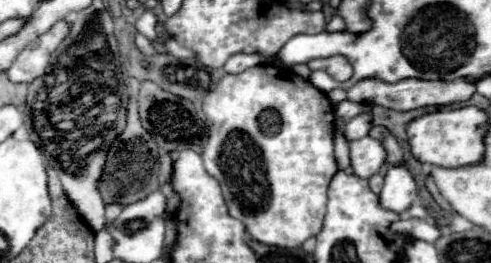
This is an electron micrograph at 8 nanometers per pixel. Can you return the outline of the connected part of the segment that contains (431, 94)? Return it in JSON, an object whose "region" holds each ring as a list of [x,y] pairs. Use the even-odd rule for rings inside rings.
{"region":[[[367,78],[367,80],[361,80],[353,88],[347,90],[347,100],[377,104],[377,106],[385,106],[385,108],[391,108],[391,110],[407,112],[407,110],[417,110],[417,108],[425,108],[425,106],[447,106],[447,104],[467,102],[473,94],[475,94],[475,82],[469,82],[467,78],[459,78],[459,80],[451,80],[451,82],[405,78],[405,80],[395,82],[395,84],[375,80],[375,78]]]}

